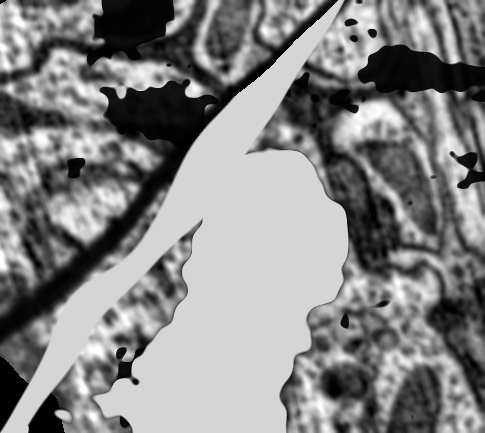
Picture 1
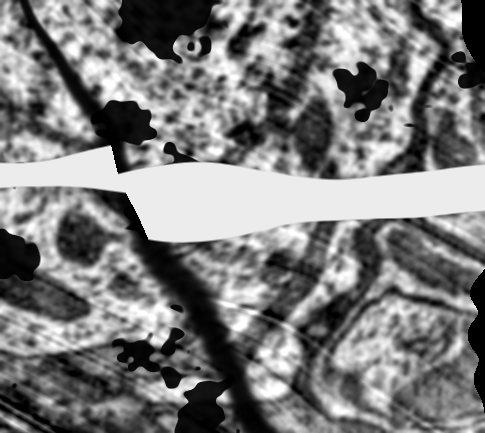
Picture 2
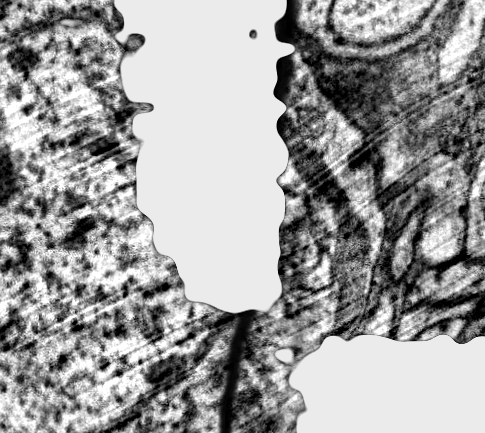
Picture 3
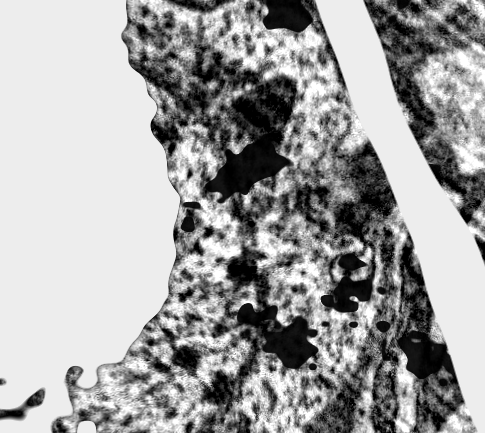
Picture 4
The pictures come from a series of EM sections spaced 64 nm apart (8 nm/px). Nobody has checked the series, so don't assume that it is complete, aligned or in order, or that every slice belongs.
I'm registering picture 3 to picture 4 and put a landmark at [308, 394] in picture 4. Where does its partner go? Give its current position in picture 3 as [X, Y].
[245, 382]

